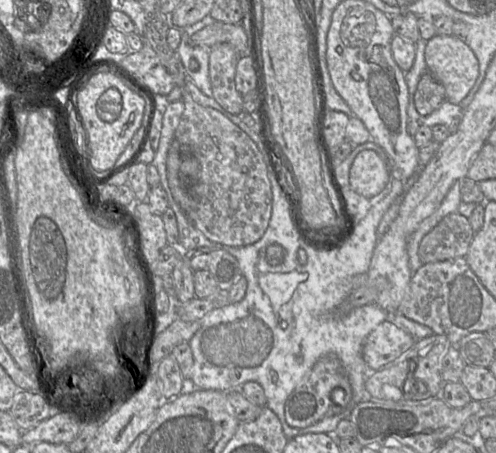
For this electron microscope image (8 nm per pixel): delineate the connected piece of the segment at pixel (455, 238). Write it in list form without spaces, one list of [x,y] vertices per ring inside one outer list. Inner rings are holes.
[[[450,213],[422,238],[419,257],[423,264],[465,257],[474,234],[468,218]]]

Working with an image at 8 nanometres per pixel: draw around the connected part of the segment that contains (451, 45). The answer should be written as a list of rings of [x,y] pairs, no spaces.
[[[435,35],[425,48],[427,70],[445,88],[446,100],[459,104],[479,75],[479,63],[472,49],[453,35]]]

